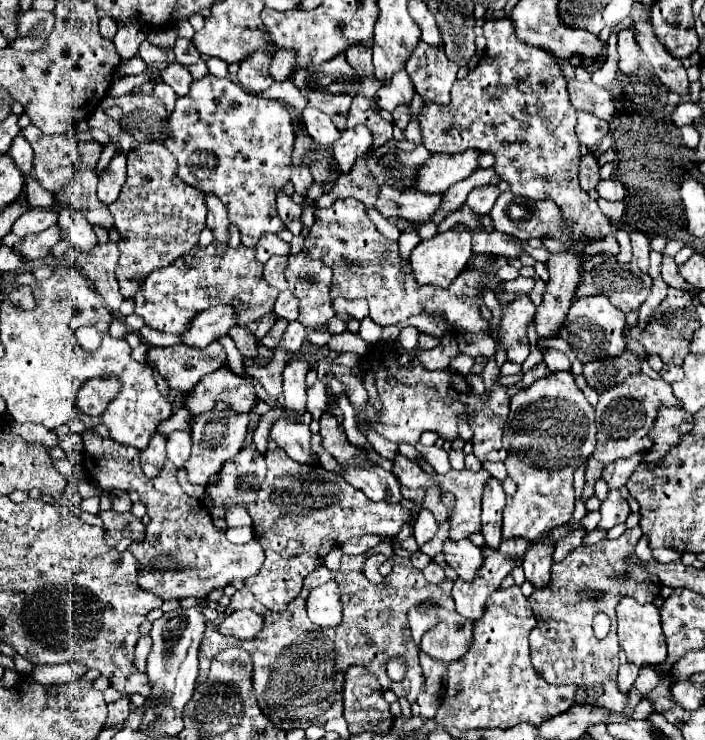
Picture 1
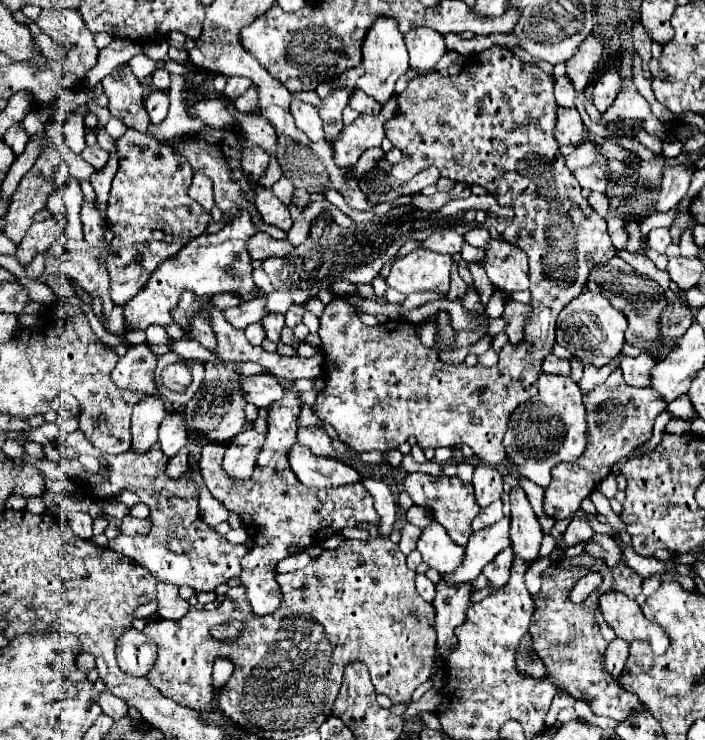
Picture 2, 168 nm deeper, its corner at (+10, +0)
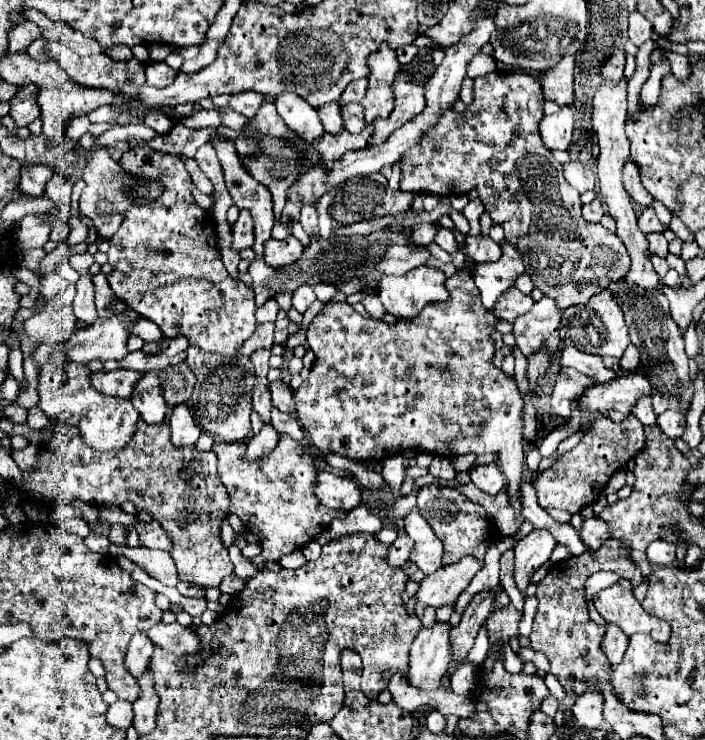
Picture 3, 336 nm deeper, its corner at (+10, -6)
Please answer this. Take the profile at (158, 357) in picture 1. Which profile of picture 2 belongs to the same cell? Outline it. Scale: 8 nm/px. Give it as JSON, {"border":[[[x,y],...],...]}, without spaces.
{"border":[[[146,343],[130,345],[128,353],[120,357],[118,365],[112,371],[112,379],[118,387],[130,391],[146,391],[148,395],[158,395],[154,381],[158,355],[150,351]]]}

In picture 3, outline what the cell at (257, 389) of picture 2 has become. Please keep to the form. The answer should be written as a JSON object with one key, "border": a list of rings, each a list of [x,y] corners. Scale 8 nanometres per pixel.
{"border":[[[286,381],[270,383],[270,393],[272,393],[272,405],[274,407],[278,407],[280,411],[286,411],[290,415],[296,413],[296,407],[294,407],[294,389]]]}

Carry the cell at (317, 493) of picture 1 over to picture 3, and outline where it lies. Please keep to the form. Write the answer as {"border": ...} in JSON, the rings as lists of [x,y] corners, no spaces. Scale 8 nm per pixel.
{"border":[[[282,435],[274,453],[250,463],[244,459],[244,443],[216,441],[212,451],[218,455],[218,471],[230,495],[230,511],[242,519],[250,533],[260,537],[262,553],[250,559],[256,567],[264,569],[266,561],[278,561],[282,555],[304,547],[314,539],[314,535],[326,529],[332,517],[344,517],[344,513],[330,511],[320,501],[316,501],[317,470],[313,456],[292,437]]]}

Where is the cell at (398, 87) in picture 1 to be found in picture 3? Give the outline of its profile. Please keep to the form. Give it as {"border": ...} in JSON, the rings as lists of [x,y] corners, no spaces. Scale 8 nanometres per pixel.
{"border":[[[346,103],[340,107],[340,113],[342,113],[342,125],[348,133],[360,133],[364,129],[364,117],[362,117],[360,103]]]}

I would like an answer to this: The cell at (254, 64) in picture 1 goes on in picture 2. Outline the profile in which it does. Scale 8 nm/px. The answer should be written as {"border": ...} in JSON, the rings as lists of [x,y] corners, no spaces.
{"border":[[[228,77],[228,83],[226,83],[224,93],[226,93],[230,99],[236,99],[236,97],[244,95],[250,85],[252,85],[252,81],[246,79],[246,77]]]}

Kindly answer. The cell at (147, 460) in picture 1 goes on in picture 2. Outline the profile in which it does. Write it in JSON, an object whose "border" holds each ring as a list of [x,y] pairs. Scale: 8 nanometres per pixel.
{"border":[[[160,397],[144,399],[136,403],[132,415],[132,451],[144,455],[158,441],[158,427],[166,415],[166,407]]]}

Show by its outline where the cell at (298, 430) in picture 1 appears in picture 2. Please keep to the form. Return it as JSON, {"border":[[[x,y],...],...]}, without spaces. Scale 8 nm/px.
{"border":[[[294,443],[288,451],[288,461],[300,483],[308,487],[332,487],[360,481],[360,475],[350,465],[338,459],[318,457],[300,443]]]}

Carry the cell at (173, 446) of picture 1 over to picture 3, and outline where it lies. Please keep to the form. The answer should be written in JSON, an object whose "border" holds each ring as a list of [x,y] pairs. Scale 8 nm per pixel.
{"border":[[[176,405],[172,415],[170,415],[170,429],[172,429],[172,443],[176,447],[180,445],[194,445],[200,437],[200,427],[190,413],[188,405]]]}

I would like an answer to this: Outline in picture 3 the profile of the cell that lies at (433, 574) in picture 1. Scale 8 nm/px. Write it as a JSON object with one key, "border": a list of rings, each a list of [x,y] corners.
{"border":[[[416,605],[416,615],[418,615],[418,619],[422,621],[422,625],[426,627],[426,629],[430,629],[436,621],[434,621],[434,617],[436,617],[436,609],[430,609],[430,607],[426,607],[426,605]]]}

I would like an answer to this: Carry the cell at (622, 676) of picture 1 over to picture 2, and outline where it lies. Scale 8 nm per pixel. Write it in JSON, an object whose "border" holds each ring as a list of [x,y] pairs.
{"border":[[[614,639],[608,645],[608,651],[606,651],[606,671],[610,673],[612,679],[618,679],[622,675],[626,659],[628,659],[628,645],[626,645],[626,641]]]}

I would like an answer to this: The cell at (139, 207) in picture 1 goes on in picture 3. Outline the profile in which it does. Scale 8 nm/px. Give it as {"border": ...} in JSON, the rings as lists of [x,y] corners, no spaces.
{"border":[[[142,147],[128,151],[120,165],[126,169],[126,173],[134,173],[134,177],[158,177],[158,181],[166,185],[166,193],[162,195],[162,201],[154,201],[154,205],[134,205],[134,209],[126,213],[118,233],[110,239],[108,263],[114,267],[114,271],[108,275],[108,283],[112,291],[140,315],[150,317],[150,321],[162,329],[164,337],[186,335],[190,345],[204,351],[236,355],[236,349],[256,329],[254,291],[248,283],[230,277],[224,269],[214,227],[206,221],[204,209],[196,205],[190,193],[192,179],[184,163],[178,157]]]}

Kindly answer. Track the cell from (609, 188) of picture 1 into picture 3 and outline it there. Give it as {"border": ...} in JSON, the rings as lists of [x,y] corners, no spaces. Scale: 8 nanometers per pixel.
{"border":[[[576,161],[564,163],[564,177],[580,193],[596,189],[596,175],[592,173],[592,169],[588,165],[582,165],[582,163],[576,163]]]}

